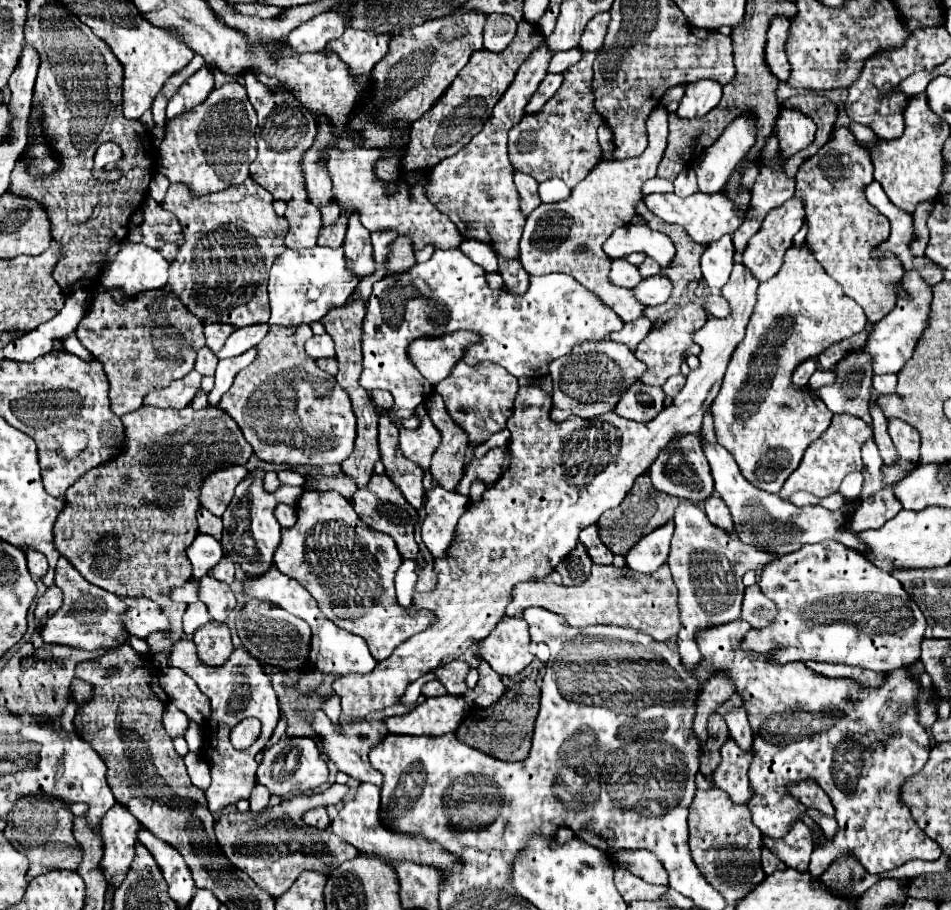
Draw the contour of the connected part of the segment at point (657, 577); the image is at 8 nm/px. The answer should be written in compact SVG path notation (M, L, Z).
M592 565L592 575L578 587L566 587L548 581L526 581L514 587L512 601L506 607L506 615L518 615L526 607L544 607L548 611L556 611L572 627L586 627L598 623L620 625L644 631L656 641L668 641L676 637L682 627L678 609L678 589L672 581L668 565L662 565L652 575L636 573L628 567Z

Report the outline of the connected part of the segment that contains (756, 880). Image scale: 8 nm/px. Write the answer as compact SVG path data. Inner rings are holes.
M708 789L708 791L698 791L692 805L690 805L690 849L694 863L700 867L704 875L710 871L710 875L750 875L752 877L752 887L760 885L766 879L766 873L762 869L734 869L734 867L722 867L722 865L760 865L760 847L762 847L762 833L760 829L752 823L750 811L746 805L734 803L726 791L722 789Z

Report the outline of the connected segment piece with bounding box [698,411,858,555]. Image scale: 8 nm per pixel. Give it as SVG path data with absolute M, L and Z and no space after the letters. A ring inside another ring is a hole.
M706 411L704 421L702 421L702 429L700 429L698 435L702 437L704 455L710 463L710 467L712 467L714 489L722 497L722 501L728 505L728 509L732 513L732 519L734 519L734 529L736 529L738 537L742 539L742 543L750 543L754 547L762 547L762 549L774 551L778 555L786 555L786 553L792 553L806 543L820 543L820 541L826 541L826 539L836 539L850 549L858 547L856 535L850 535L850 533L842 531L842 523L846 523L844 515L834 515L834 513L830 513L822 507L802 507L802 509L798 509L790 501L782 501L778 495L770 495L770 493L750 485L742 477L734 457L716 441L714 421L712 421L710 411Z

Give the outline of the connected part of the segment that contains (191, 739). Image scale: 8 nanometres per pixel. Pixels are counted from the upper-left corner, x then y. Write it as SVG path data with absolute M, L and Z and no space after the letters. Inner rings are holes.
M190 721L190 729L186 731L184 739L188 741L190 751L194 751L194 753L200 753L202 751L202 747L204 747L204 733L202 733L200 725L196 725L194 721Z

